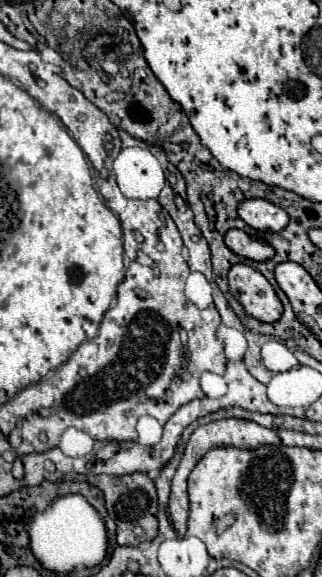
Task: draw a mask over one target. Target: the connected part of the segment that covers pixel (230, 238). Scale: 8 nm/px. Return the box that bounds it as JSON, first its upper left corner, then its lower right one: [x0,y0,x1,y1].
[225,229,275,261]

